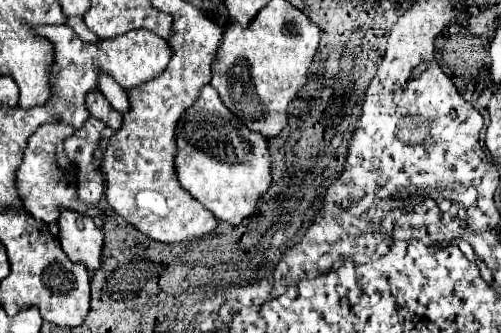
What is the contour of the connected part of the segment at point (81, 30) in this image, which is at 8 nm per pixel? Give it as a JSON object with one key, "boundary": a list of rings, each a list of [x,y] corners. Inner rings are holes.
{"boundary":[[[66,17],[66,19],[68,19],[68,25],[74,29],[74,33],[76,33],[82,41],[86,41],[86,43],[98,43],[98,37],[88,31],[86,23],[82,21],[82,17]]]}

